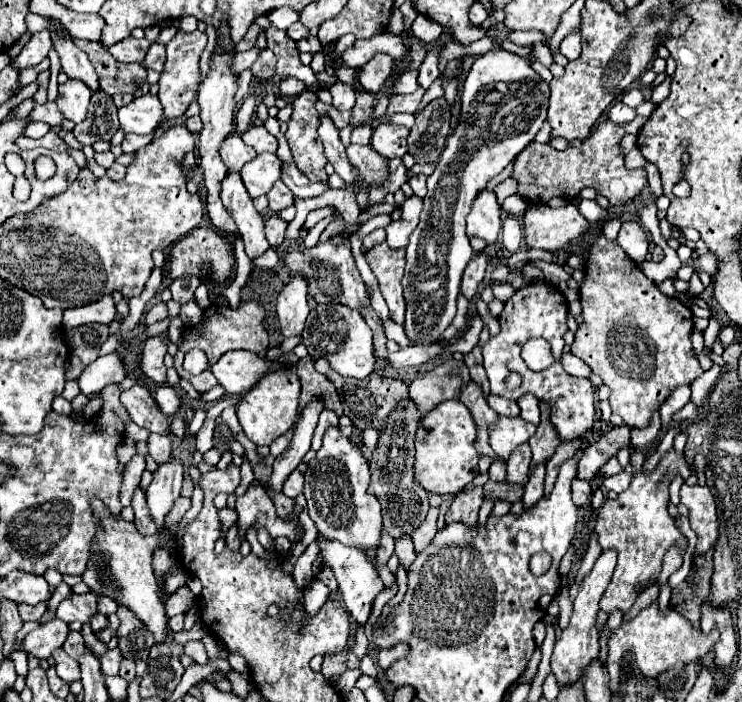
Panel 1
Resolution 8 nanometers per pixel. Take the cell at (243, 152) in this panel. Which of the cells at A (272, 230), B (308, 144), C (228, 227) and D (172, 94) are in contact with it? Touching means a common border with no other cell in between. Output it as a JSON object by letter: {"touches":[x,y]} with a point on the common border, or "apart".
{"A":"apart","B":"apart","C":{"touches":[220,153]},"D":"apart"}

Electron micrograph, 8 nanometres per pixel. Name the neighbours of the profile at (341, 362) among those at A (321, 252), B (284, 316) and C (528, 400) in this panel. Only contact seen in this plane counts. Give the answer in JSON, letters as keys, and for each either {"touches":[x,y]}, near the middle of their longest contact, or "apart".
{"A":{"touches":[340,304]},"B":{"touches":[304,322]},"C":"apart"}

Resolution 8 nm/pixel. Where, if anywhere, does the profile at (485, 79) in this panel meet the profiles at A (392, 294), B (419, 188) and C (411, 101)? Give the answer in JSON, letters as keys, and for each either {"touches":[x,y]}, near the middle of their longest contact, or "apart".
{"A":{"touches":[402,287]},"B":{"touches":[426,188]},"C":"apart"}

